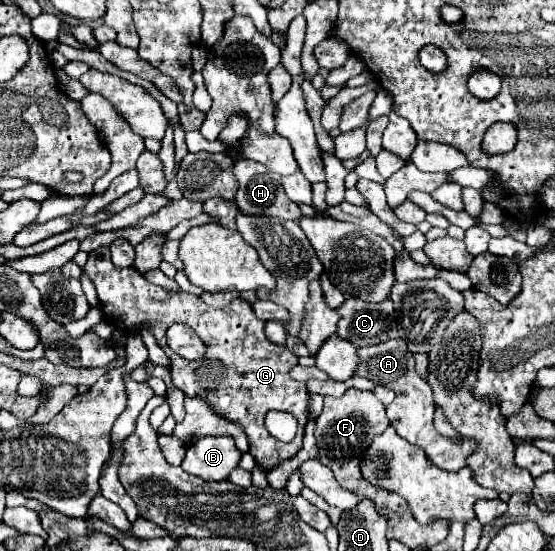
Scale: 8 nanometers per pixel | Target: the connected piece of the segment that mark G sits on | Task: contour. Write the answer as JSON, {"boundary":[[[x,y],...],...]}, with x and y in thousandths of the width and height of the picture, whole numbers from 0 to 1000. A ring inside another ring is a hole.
{"boundary":[[[177,448],[162,456],[151,488],[173,517],[180,561],[187,561],[187,583],[223,604],[249,604],[259,593],[274,597],[274,608],[306,652],[306,677],[314,699],[339,721],[368,724],[396,757],[436,775],[447,793],[447,822],[458,829],[461,844],[472,855],[490,855],[505,848],[544,815],[559,717],[551,695],[537,695],[523,684],[523,670],[537,659],[537,648],[519,630],[501,630],[483,619],[483,612],[476,608],[479,586],[458,572],[454,557],[443,546],[425,543],[404,561],[382,561],[353,535],[328,528],[321,535],[306,535],[303,528],[292,528],[292,521],[274,517],[241,485],[209,485],[198,474],[195,448]],[[314,583],[332,586],[353,601],[353,608],[371,626],[368,648],[339,655],[303,630],[299,597],[314,590]],[[486,742],[519,746],[537,760],[537,789],[530,793],[530,800],[505,804],[479,782],[476,753]]]}

